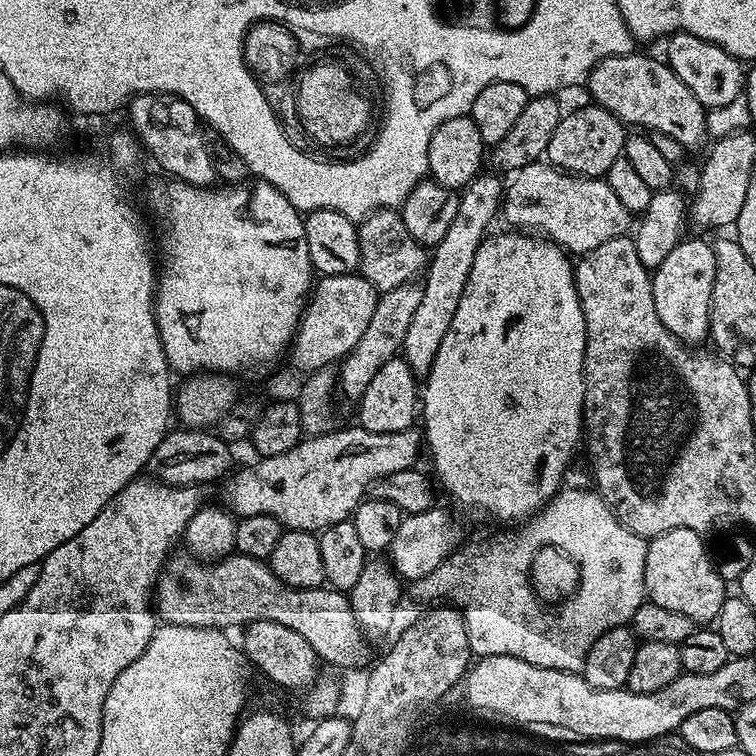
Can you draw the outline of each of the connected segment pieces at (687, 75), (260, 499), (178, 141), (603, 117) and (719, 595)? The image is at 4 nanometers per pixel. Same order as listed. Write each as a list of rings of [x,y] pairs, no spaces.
[[[674,32],[667,37],[668,56],[666,63],[668,67],[686,82],[686,86],[702,102],[705,110],[719,110],[730,106],[734,98],[744,95],[744,77],[746,68],[736,57],[731,56],[722,46],[714,42],[706,42],[706,38],[698,38],[698,34],[689,32]]]
[[[359,426],[339,428],[301,439],[299,444],[286,450],[286,454],[257,459],[256,468],[244,468],[236,477],[233,475],[227,481],[227,507],[240,518],[270,514],[270,518],[274,518],[285,529],[315,533],[329,528],[331,524],[349,519],[360,501],[368,496],[371,484],[378,482],[386,474],[413,467],[420,452],[422,456],[422,432],[419,427],[413,426],[401,432],[371,432]]]
[[[145,92],[129,99],[126,105],[127,112],[128,120],[132,123],[131,131],[146,152],[148,147],[149,154],[160,163],[164,174],[199,188],[210,188],[217,183],[218,173],[212,149],[209,141],[204,141],[205,129],[202,127],[199,114],[194,110],[194,106],[190,106],[190,102],[165,92]]]
[[[585,103],[585,108],[576,108],[572,113],[561,115],[558,130],[550,138],[546,153],[547,163],[573,176],[603,177],[614,166],[619,156],[624,154],[626,126],[610,110],[599,108],[597,104]]]
[[[666,530],[661,536],[648,540],[644,594],[651,603],[686,614],[693,625],[708,626],[715,621],[726,599],[726,582],[716,573],[713,557],[708,557],[705,537],[694,530]]]

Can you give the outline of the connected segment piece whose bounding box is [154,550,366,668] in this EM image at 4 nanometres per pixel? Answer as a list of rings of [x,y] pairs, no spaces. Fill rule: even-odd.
[[[187,550],[180,551],[169,555],[168,561],[164,563],[164,569],[160,571],[160,576],[156,580],[154,611],[163,623],[229,630],[228,628],[238,627],[239,629],[241,626],[247,626],[259,620],[278,622],[278,626],[287,626],[288,629],[296,631],[301,638],[306,638],[306,642],[314,646],[316,655],[325,665],[352,668],[363,658],[366,636],[355,620],[354,610],[345,593],[331,586],[292,588],[286,582],[279,580],[265,561],[255,560],[249,556],[233,554],[221,556],[219,560],[205,562]]]

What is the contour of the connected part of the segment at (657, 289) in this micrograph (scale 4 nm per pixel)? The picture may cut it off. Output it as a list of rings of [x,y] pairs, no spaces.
[[[681,239],[674,250],[670,250],[670,255],[662,261],[662,266],[658,266],[651,273],[652,293],[654,294],[654,306],[658,310],[658,318],[670,334],[674,334],[678,339],[684,341],[689,346],[700,346],[703,340],[709,339],[708,327],[710,326],[710,298],[714,290],[714,250],[709,241]]]

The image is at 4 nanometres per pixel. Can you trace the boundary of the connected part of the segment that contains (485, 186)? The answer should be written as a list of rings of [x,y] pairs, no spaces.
[[[481,174],[459,193],[454,222],[450,223],[446,236],[431,249],[422,276],[422,302],[410,321],[402,349],[403,360],[418,378],[427,377],[434,366],[434,358],[438,358],[438,346],[442,346],[442,338],[446,338],[446,330],[450,330],[450,322],[454,322],[458,302],[462,302],[462,290],[466,290],[466,278],[470,278],[474,254],[478,254],[478,246],[489,235],[488,223],[495,216],[497,219],[501,211],[506,184],[503,179],[499,180],[499,175],[496,176]]]

